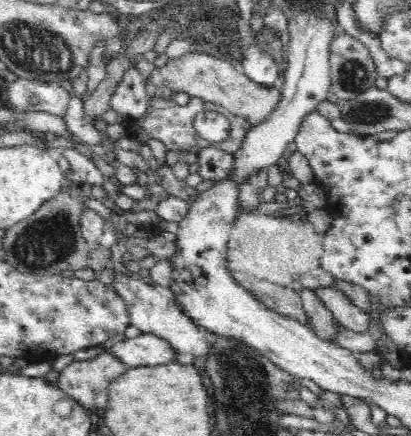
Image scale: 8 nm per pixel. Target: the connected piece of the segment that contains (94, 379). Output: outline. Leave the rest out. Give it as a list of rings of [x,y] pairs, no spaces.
[[[104,351],[88,361],[76,359],[68,364],[55,384],[89,413],[91,408],[107,407],[107,386],[125,370],[121,362]]]

